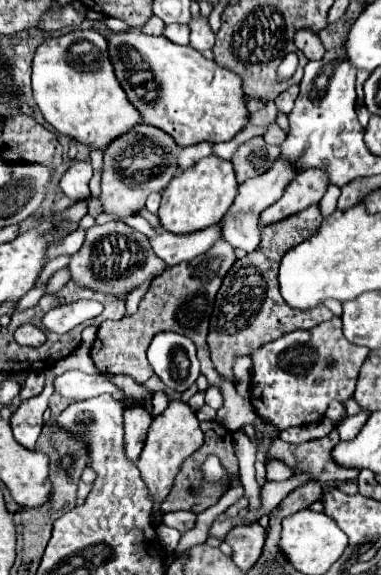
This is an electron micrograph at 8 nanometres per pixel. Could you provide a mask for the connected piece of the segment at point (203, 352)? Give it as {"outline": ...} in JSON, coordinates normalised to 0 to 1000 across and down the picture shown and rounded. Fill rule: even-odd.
{"outline":[[[591,419],[564,423],[543,440],[512,447],[507,454],[470,457],[459,464],[438,464],[428,478],[407,482],[386,513],[370,520],[365,537],[354,548],[328,548],[312,558],[270,558],[255,572],[255,590],[239,603],[239,624],[260,649],[270,652],[339,652],[360,666],[381,666],[407,645],[386,628],[386,603],[402,590],[402,583],[428,576],[459,576],[486,586],[496,586],[517,603],[517,621],[528,628],[528,649],[543,656],[549,670],[575,670],[580,683],[591,690],[591,704],[570,715],[570,732],[585,736],[601,750],[617,750],[643,739],[664,739],[675,722],[654,701],[648,690],[633,690],[612,666],[585,659],[554,624],[549,624],[549,603],[543,603],[543,572],[549,572],[549,551],[559,541],[564,513],[580,499],[580,489],[591,485],[606,461],[622,454],[622,443],[606,426]]]}

